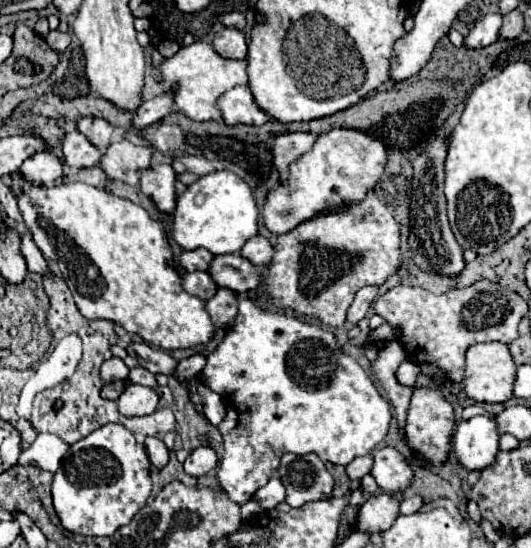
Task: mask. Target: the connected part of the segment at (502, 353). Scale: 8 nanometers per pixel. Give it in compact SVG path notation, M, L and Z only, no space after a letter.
M485 342L473 344L467 350L467 370L465 370L465 392L475 402L507 402L513 398L513 384L515 384L515 362L511 358L509 346L503 342Z

